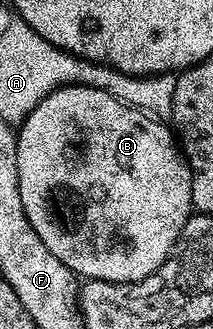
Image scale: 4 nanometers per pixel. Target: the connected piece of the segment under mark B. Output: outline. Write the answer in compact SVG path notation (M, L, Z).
M60 85L52 93L45 95L45 99L41 99L41 103L33 107L33 111L29 111L29 115L17 129L17 183L21 191L21 207L25 207L25 215L33 231L37 231L41 243L45 243L45 247L49 247L49 251L53 251L53 255L57 255L57 259L65 263L65 267L69 267L80 278L92 281L140 281L153 275L153 271L157 271L157 267L165 263L187 218L193 213L191 168L187 166L187 159L174 132L160 118L129 105L126 101L120 101L106 89L98 89L93 85Z

